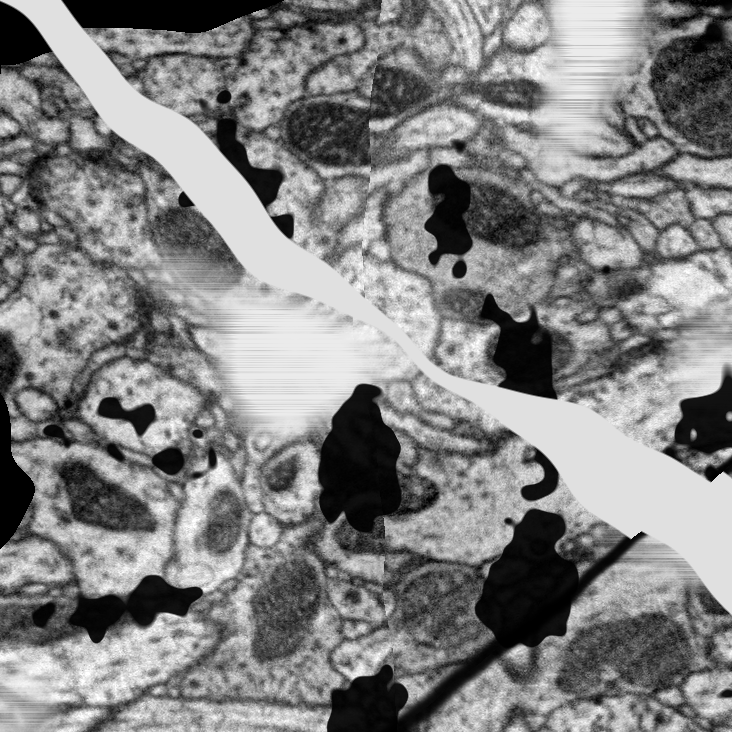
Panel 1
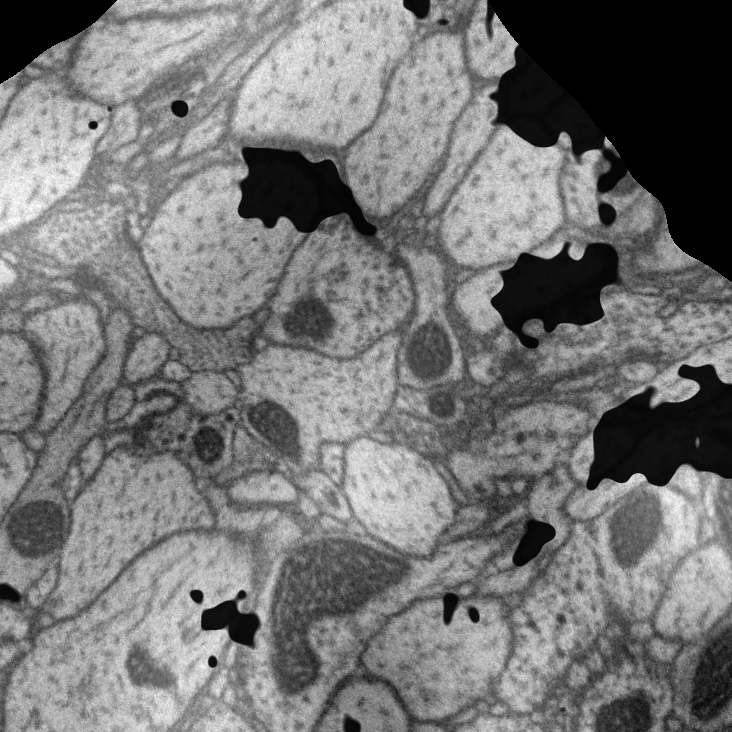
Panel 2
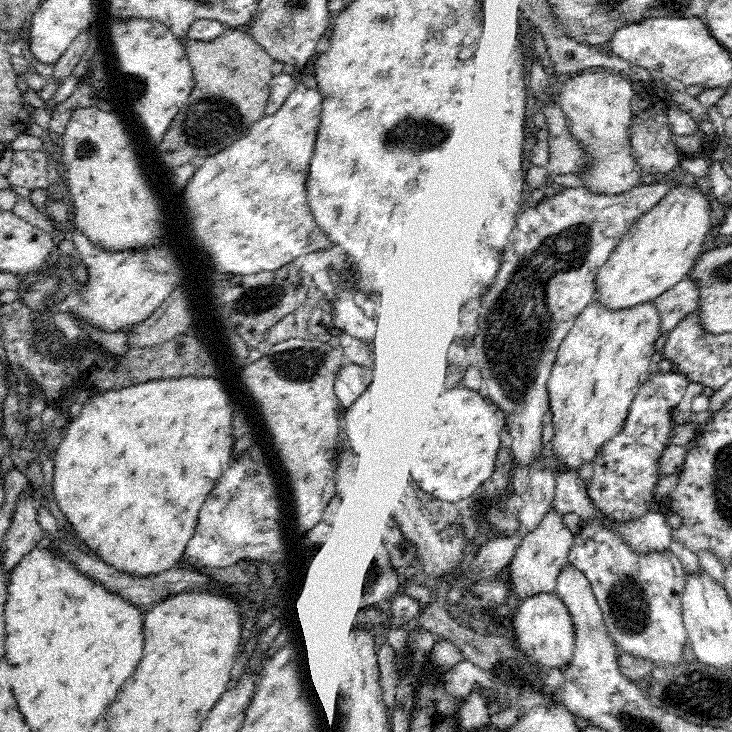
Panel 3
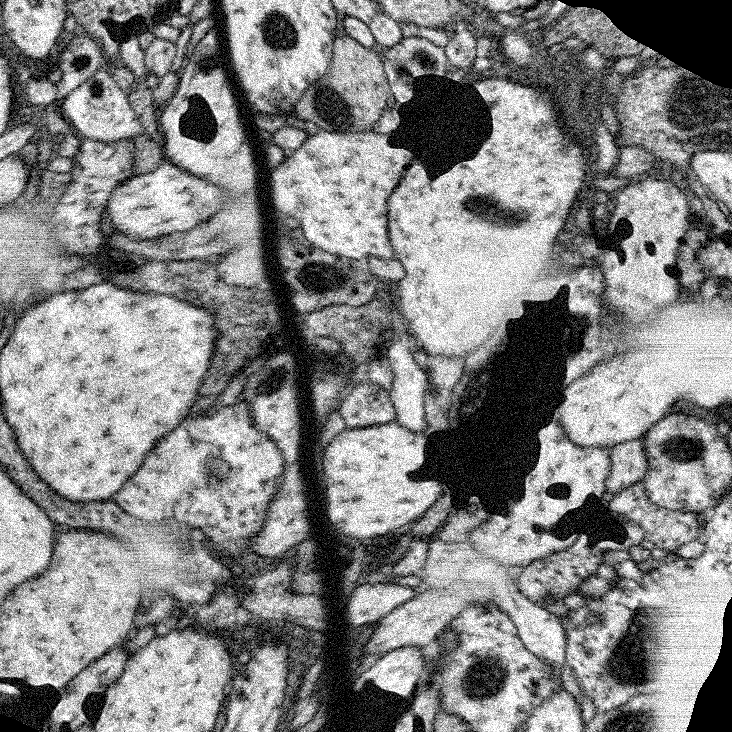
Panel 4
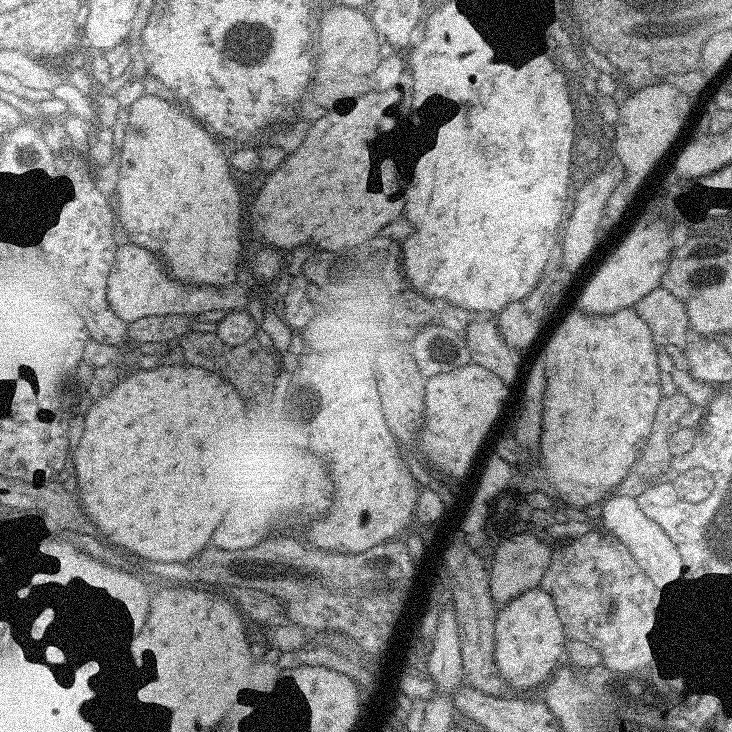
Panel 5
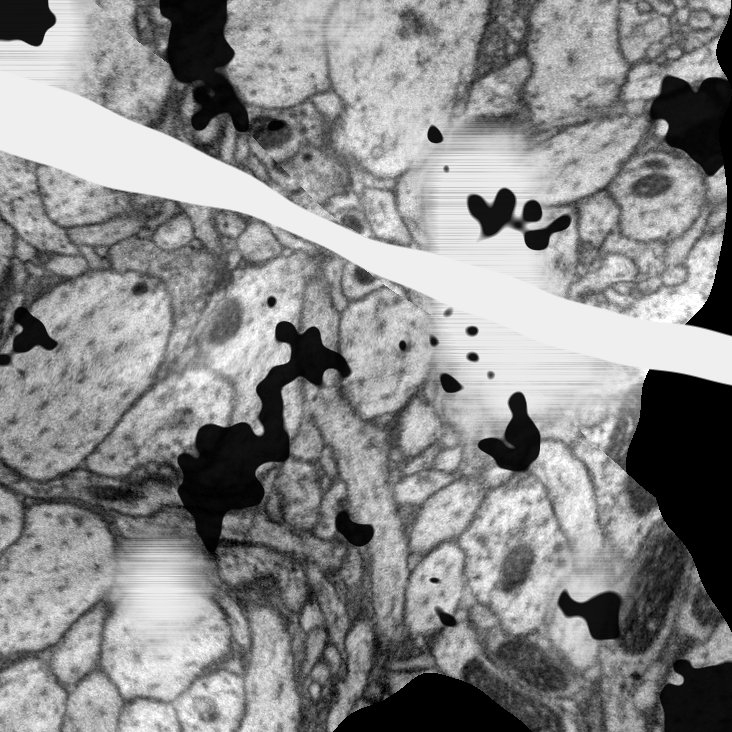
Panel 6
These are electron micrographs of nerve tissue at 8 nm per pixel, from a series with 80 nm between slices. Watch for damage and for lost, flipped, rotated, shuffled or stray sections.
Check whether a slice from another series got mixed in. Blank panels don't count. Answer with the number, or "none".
1

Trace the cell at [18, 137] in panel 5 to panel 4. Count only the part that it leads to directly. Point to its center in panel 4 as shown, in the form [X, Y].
[100, 109]

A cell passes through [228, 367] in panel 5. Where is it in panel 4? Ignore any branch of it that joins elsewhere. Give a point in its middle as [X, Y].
[258, 323]

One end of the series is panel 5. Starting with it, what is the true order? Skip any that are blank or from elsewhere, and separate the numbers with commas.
5, 6, 4, 3, 2

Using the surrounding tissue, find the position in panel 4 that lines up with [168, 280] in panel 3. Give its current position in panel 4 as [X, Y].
[217, 200]

